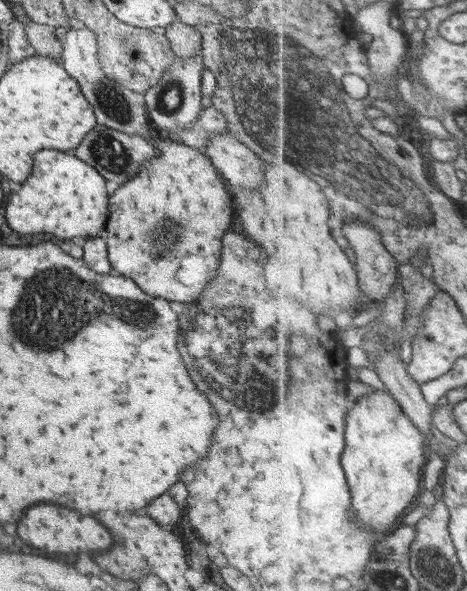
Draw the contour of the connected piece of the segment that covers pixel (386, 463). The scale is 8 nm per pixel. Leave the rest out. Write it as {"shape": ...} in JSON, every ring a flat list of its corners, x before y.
{"shape":[[375,390,350,412,348,448,342,462,350,476,356,515,364,524,376,526,378,534,388,532,388,526,401,522,400,516,408,513,414,498,423,492,428,436,404,414,404,409,391,392]]}

